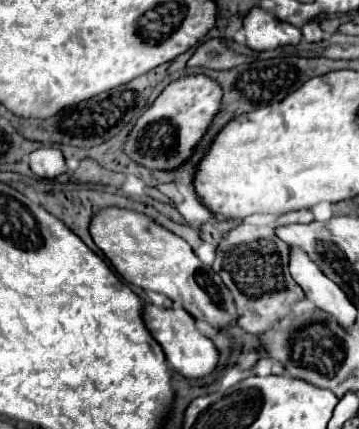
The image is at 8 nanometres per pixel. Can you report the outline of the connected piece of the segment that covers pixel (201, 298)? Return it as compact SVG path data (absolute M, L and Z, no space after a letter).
M109 207L91 221L91 237L115 271L131 285L155 291L183 305L195 319L205 319L215 331L227 331L237 323L239 311L221 277L203 265L187 241L163 229L149 217L119 207Z

